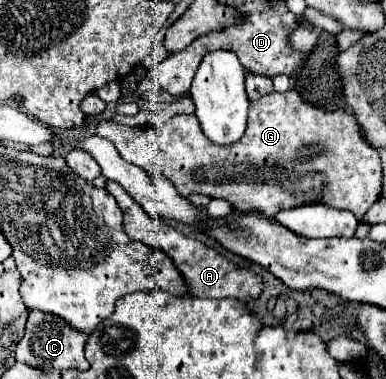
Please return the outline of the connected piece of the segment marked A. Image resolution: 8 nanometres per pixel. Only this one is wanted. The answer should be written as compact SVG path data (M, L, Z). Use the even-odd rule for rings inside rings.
M106 181L106 189L108 189L110 195L116 197L118 205L124 213L124 231L126 231L126 235L134 241L140 241L140 243L148 245L148 247L162 249L174 261L178 271L184 275L192 295L196 295L196 297L236 297L242 303L246 303L252 297L258 297L262 293L262 277L258 277L258 275L254 275L246 269L236 267L236 263L224 259L212 247L206 247L204 243L178 233L172 225L166 225L162 221L154 221L144 211L144 207L140 207L118 183Z

